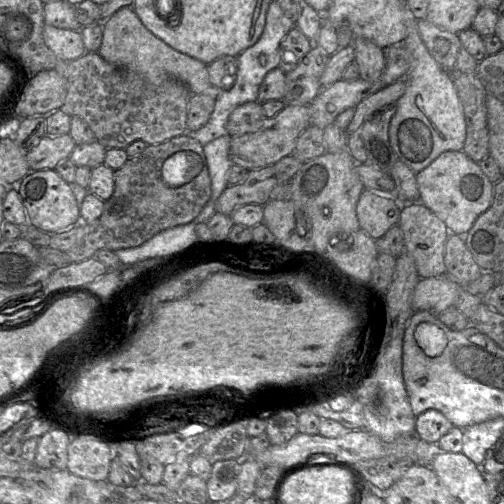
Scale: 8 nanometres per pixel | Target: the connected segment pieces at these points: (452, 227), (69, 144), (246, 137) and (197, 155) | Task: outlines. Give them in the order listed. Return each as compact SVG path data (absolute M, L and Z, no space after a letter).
M445 151L426 168L416 173L419 201L430 209L446 225L451 234L466 235L476 218L492 204L494 183L482 172L479 164L462 151Z
M69 133L60 136L44 135L27 151L29 171L54 169L61 160L70 156L75 145Z
M285 105L275 116L263 119L252 132L232 137L229 158L233 164L249 171L272 166L283 157L291 155L299 136L309 125L309 105Z
M183 134L159 144L147 145L142 153L128 158L121 168L114 171L114 191L104 202L102 215L92 223L78 224L77 240L66 251L69 262L76 263L91 258L101 249L116 251L138 247L161 231L187 224L200 214L211 193L211 179L203 146L196 139Z

